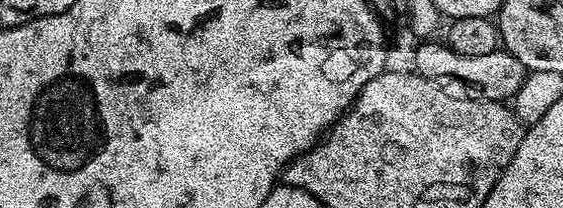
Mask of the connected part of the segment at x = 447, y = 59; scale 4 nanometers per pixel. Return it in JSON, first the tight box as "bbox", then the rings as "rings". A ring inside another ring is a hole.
{"bbox":[413,41,529,100],"rings":[[[423,41],[418,46],[419,48],[415,51],[415,64],[413,64],[416,75],[436,81],[452,79],[453,82],[460,83],[463,87],[472,87],[475,90],[472,92],[484,99],[514,100],[529,74],[527,68],[521,65],[521,61],[517,61],[517,57],[513,57],[513,53],[505,49],[484,53],[481,57],[465,57],[443,41]]]}

